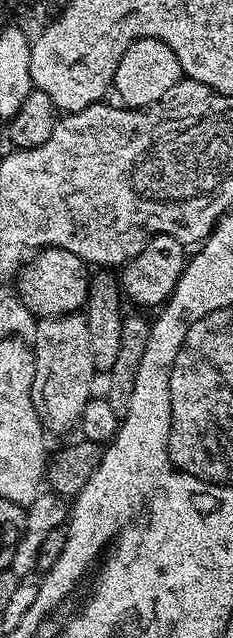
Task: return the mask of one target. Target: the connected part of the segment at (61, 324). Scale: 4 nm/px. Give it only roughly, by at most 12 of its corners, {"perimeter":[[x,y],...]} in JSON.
{"perimeter":[[84,315],[42,317],[32,405],[48,433],[80,423],[95,369]]}

